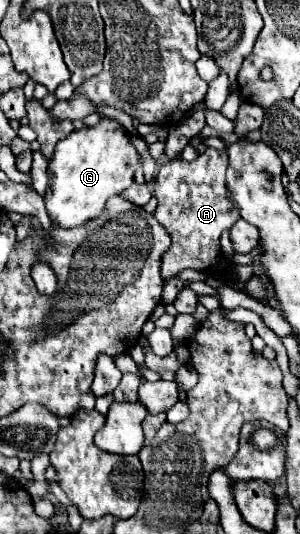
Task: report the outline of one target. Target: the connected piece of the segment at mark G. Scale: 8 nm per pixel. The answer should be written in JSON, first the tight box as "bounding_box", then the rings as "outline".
{"bounding_box":[44,119,138,229],"outline":[[[106,119],[94,127],[72,131],[56,145],[56,151],[48,163],[50,181],[44,203],[52,225],[72,229],[96,219],[112,195],[120,195],[132,185],[138,165],[138,151],[130,143],[130,137],[120,123]]]}

